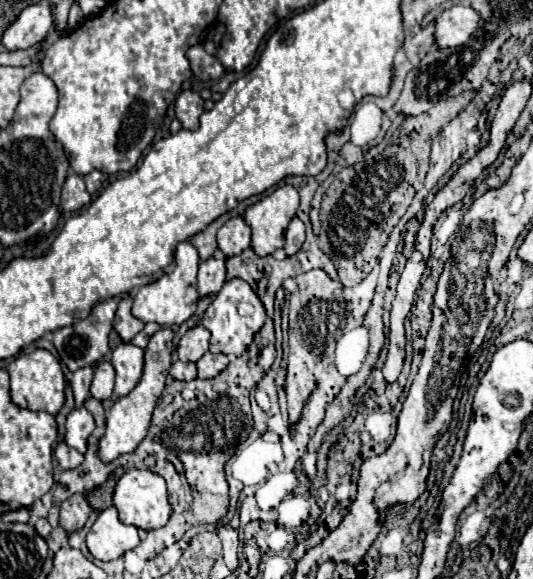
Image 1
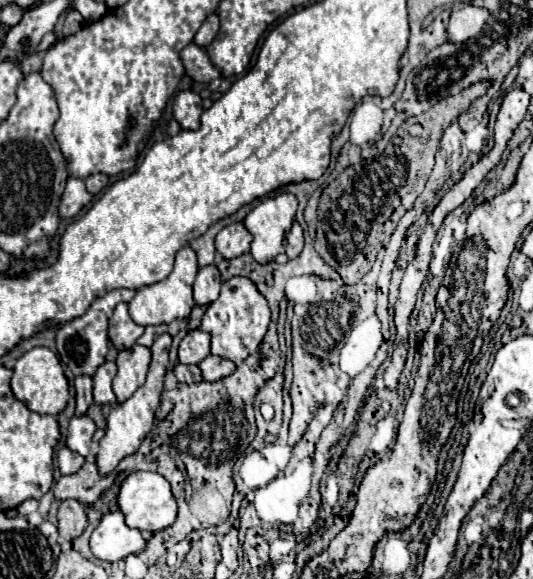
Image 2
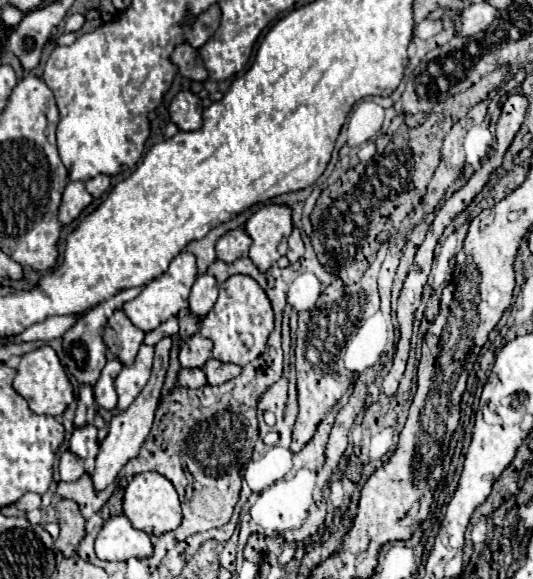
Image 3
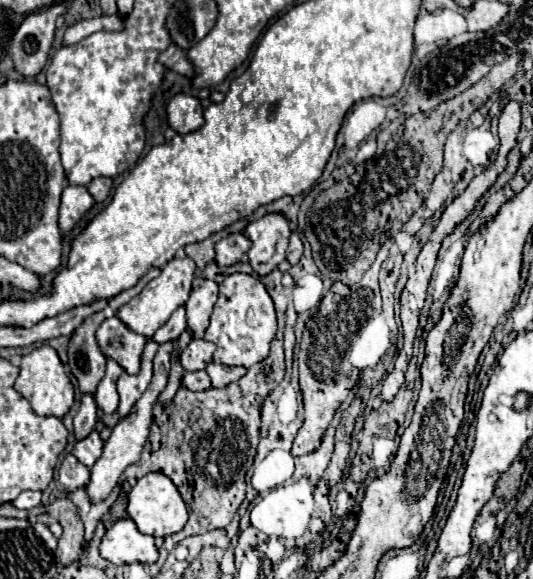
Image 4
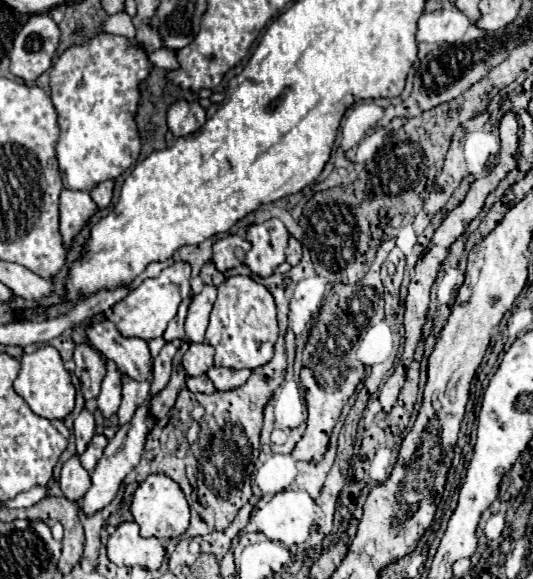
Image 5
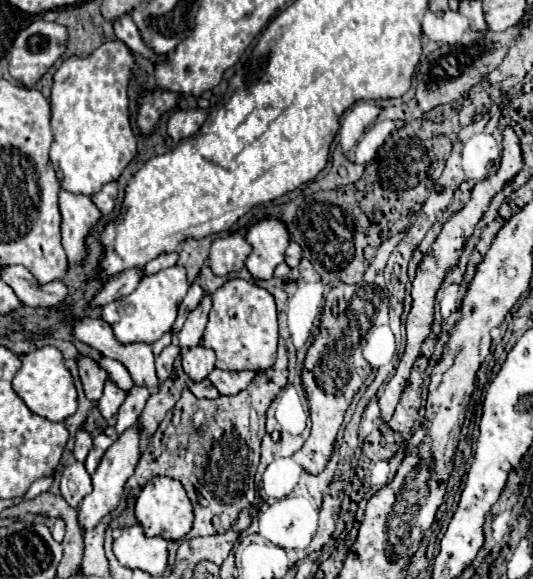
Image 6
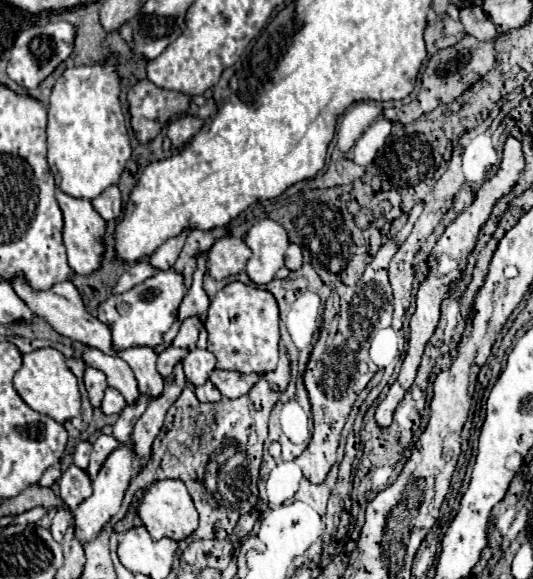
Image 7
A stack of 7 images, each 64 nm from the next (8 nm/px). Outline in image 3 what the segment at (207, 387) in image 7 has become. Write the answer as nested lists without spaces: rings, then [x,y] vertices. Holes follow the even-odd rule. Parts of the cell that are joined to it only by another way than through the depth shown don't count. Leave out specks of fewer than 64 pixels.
[[[180,368],[178,384],[186,388],[200,388],[206,384],[206,374],[202,368]]]

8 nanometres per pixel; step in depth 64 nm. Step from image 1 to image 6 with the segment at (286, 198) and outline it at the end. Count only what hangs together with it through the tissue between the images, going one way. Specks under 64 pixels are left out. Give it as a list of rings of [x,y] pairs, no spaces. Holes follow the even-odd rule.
[[[268,218],[254,224],[246,234],[252,254],[246,258],[246,268],[258,280],[268,280],[274,268],[284,262],[284,250],[288,248],[290,234],[282,220]]]

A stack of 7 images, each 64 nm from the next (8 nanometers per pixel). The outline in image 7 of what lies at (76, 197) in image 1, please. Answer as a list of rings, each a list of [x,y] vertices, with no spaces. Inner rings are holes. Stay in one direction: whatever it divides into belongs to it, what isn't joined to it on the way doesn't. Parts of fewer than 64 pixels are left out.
[[[58,190],[56,200],[58,200],[60,210],[64,214],[64,230],[62,230],[62,234],[64,234],[64,246],[66,246],[66,252],[68,252],[68,264],[78,274],[90,274],[100,266],[100,260],[102,260],[104,246],[102,246],[102,242],[98,242],[98,238],[104,234],[106,222],[94,210],[92,202],[86,200],[86,198],[74,198],[74,196],[68,196],[62,190]]]

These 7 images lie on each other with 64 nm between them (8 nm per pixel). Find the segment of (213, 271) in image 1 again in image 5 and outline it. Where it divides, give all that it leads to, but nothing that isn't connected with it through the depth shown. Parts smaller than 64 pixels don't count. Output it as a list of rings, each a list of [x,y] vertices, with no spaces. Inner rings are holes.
[[[206,284],[202,292],[192,296],[192,302],[188,306],[188,316],[186,316],[186,334],[184,334],[186,340],[204,342],[204,332],[208,328],[208,316],[214,300],[216,300],[214,284]]]

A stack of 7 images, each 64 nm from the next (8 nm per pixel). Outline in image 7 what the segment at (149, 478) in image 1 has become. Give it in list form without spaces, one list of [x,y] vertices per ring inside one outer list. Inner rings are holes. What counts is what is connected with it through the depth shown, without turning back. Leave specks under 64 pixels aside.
[[[158,480],[150,488],[146,488],[138,506],[138,516],[154,540],[168,536],[178,542],[190,536],[198,526],[198,512],[184,482],[180,480]]]

